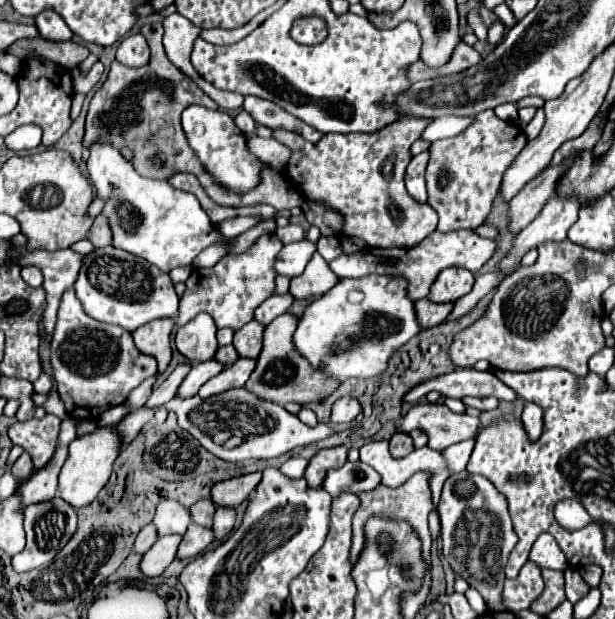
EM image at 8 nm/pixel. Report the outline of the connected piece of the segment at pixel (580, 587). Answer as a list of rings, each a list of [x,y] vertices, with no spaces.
[[[568,568],[564,572],[564,576],[566,576],[566,596],[568,596],[570,602],[578,602],[590,590],[590,587],[582,580],[582,576],[574,570],[576,568]]]

